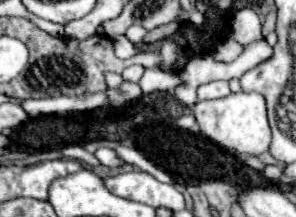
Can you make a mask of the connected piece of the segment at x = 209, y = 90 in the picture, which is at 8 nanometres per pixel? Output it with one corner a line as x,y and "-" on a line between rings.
210,81
206,85
198,87
198,99
218,99
230,95
230,87
226,81

